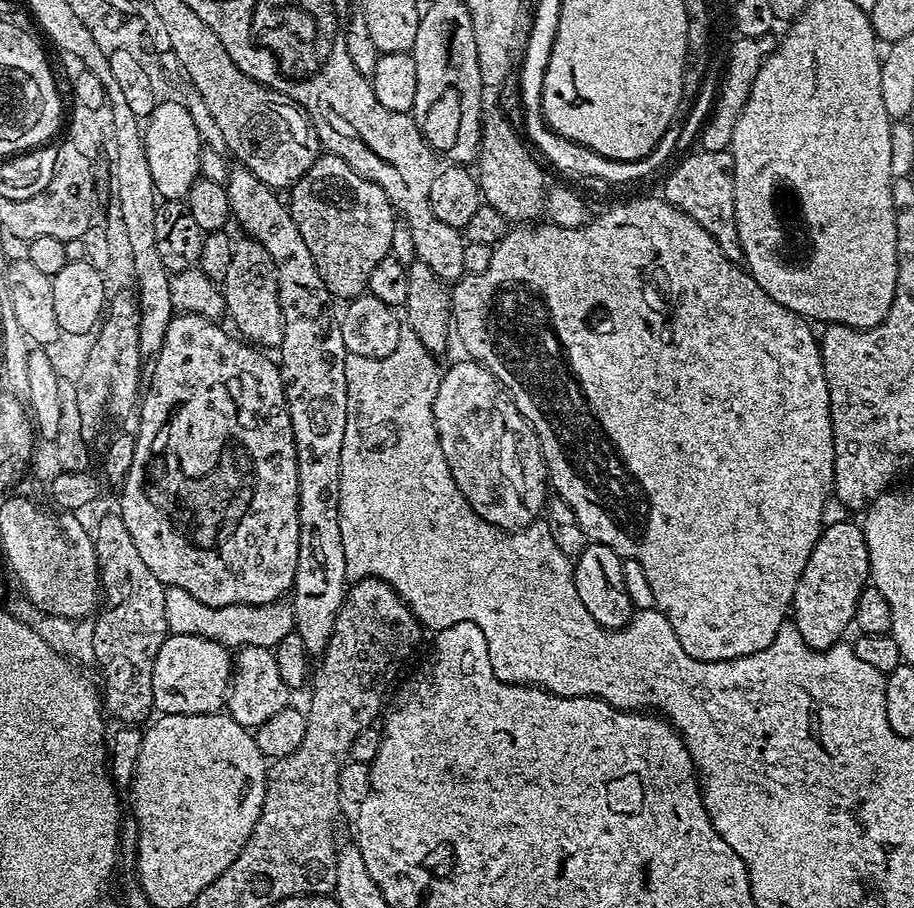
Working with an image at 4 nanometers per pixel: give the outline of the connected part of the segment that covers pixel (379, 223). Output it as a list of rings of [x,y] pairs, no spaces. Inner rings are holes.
[[[321,154],[292,185],[290,195],[288,210],[318,266],[318,274],[322,274],[322,282],[326,282],[326,290],[344,302],[365,295],[374,266],[393,251],[396,220],[398,224],[398,213],[382,186],[362,178],[342,158]]]

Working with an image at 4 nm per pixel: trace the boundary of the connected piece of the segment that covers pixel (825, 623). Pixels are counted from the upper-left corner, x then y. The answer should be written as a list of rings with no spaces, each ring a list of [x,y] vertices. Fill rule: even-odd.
[[[851,519],[838,522],[837,525],[825,527],[820,533],[818,542],[810,554],[810,562],[806,562],[806,570],[802,570],[802,578],[798,578],[798,590],[794,590],[791,619],[798,634],[802,634],[802,642],[811,648],[826,649],[841,643],[844,631],[853,627],[856,618],[856,607],[862,590],[870,580],[870,558],[866,550],[864,529],[859,523],[852,524]]]

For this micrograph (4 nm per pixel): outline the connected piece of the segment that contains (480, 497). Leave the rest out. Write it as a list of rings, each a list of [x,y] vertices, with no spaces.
[[[471,358],[463,359],[443,369],[438,394],[434,398],[434,422],[442,454],[446,454],[446,466],[450,466],[450,474],[458,490],[462,490],[466,502],[470,502],[482,519],[499,528],[526,528],[537,523],[538,517],[545,511],[546,496],[543,492],[547,493],[550,488],[540,439],[496,375]]]

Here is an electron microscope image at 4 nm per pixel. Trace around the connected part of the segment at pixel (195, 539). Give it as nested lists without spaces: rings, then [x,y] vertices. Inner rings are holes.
[[[194,312],[173,315],[172,320],[169,322],[165,340],[151,361],[151,364],[153,363],[152,389],[147,389],[146,392],[148,396],[148,408],[152,409],[152,404],[156,404],[156,398],[160,399],[160,404],[168,404],[168,424],[164,424],[164,428],[160,428],[160,436],[156,436],[153,441],[141,439],[137,443],[134,450],[134,462],[130,462],[130,470],[124,475],[122,481],[122,487],[124,487],[120,492],[121,498],[124,499],[122,515],[126,522],[126,530],[130,530],[130,538],[134,538],[134,546],[138,549],[138,555],[141,556],[142,562],[146,562],[146,567],[154,573],[154,578],[158,578],[158,582],[162,582],[170,588],[186,590],[186,594],[194,594],[194,598],[198,598],[198,602],[202,602],[206,606],[214,606],[215,608],[234,606],[235,604],[274,604],[283,601],[291,593],[292,583],[296,581],[298,542],[300,541],[300,523],[298,522],[298,458],[296,457],[296,447],[294,446],[294,432],[290,426],[290,410],[286,402],[286,394],[284,393],[284,379],[280,373],[279,363],[273,357],[272,360],[268,357],[271,355],[265,354],[259,347],[237,338],[227,327],[225,327],[226,329],[219,328],[216,324],[219,323],[215,319],[207,316],[197,316]]]

